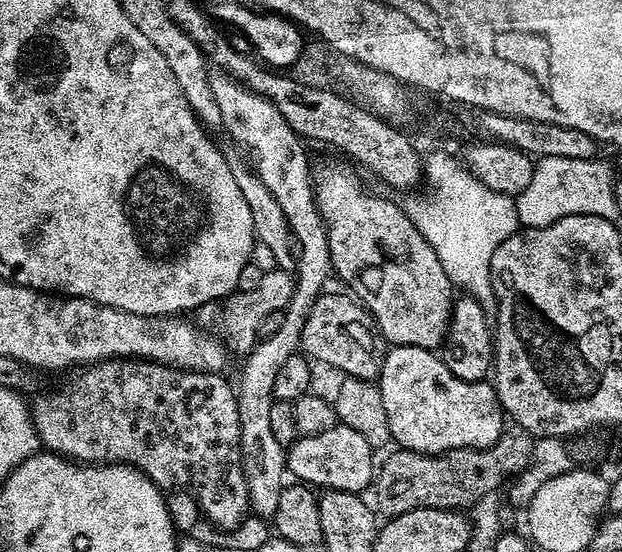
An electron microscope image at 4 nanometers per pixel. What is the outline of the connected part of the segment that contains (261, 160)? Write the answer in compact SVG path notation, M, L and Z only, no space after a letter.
M223 73L211 74L210 92L212 97L216 97L216 105L220 108L221 126L226 127L231 137L238 142L254 147L254 167L260 181L268 185L268 193L276 197L280 209L284 209L284 217L288 217L291 235L300 241L300 249L296 253L298 269L293 272L292 301L282 312L280 329L276 329L272 337L259 338L255 342L254 348L241 360L242 372L238 375L238 383L236 379L242 468L244 481L248 485L250 511L270 521L276 513L277 501L284 486L282 478L287 478L288 475L287 448L276 441L271 429L276 373L280 373L280 365L284 365L284 361L288 361L288 357L292 357L299 350L304 321L313 303L323 293L325 283L332 279L334 266L332 253L328 249L326 223L318 212L312 167L310 171L310 159L306 156L307 144L294 132L292 125L284 121L280 109L272 105L272 101L268 101L260 93L254 93L243 83L237 83L232 76Z

